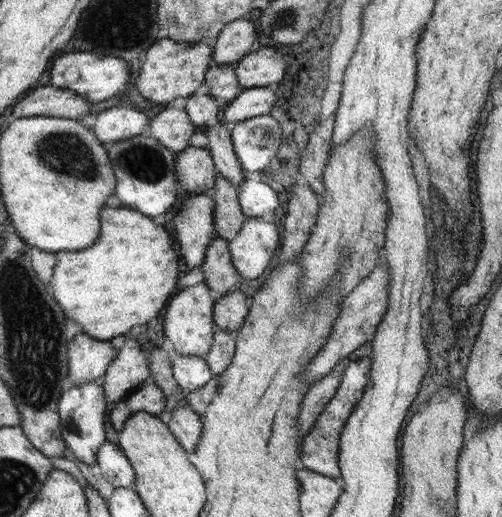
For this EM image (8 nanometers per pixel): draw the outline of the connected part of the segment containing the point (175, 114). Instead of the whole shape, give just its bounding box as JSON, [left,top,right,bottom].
[148,105,197,153]

